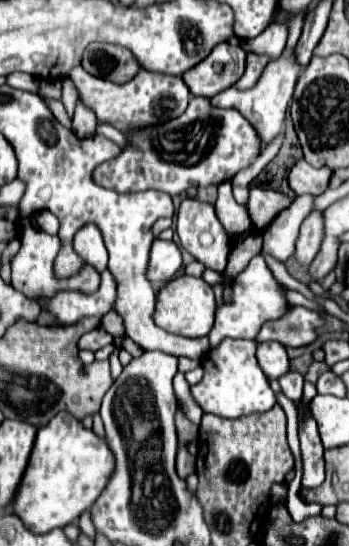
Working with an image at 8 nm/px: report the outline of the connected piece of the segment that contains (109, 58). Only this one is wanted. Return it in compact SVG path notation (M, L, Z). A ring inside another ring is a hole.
M89 44L83 52L83 68L89 74L95 74L99 78L111 80L115 84L129 82L139 70L137 58L131 54L131 50L115 44Z

